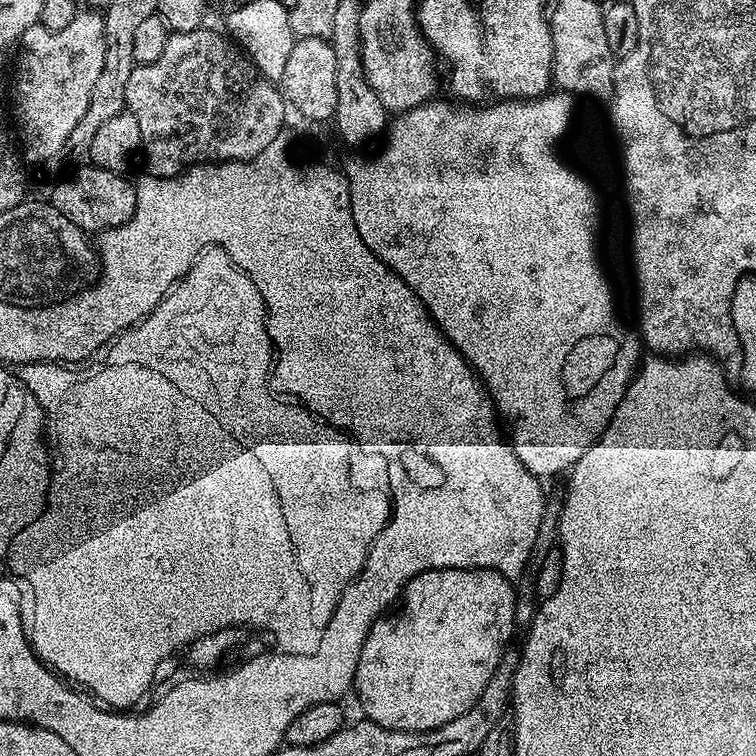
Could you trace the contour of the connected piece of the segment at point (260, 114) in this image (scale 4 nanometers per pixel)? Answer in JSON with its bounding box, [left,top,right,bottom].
[87,26,286,176]

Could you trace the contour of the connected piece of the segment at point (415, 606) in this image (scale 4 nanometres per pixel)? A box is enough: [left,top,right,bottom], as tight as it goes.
[354,568,517,732]

